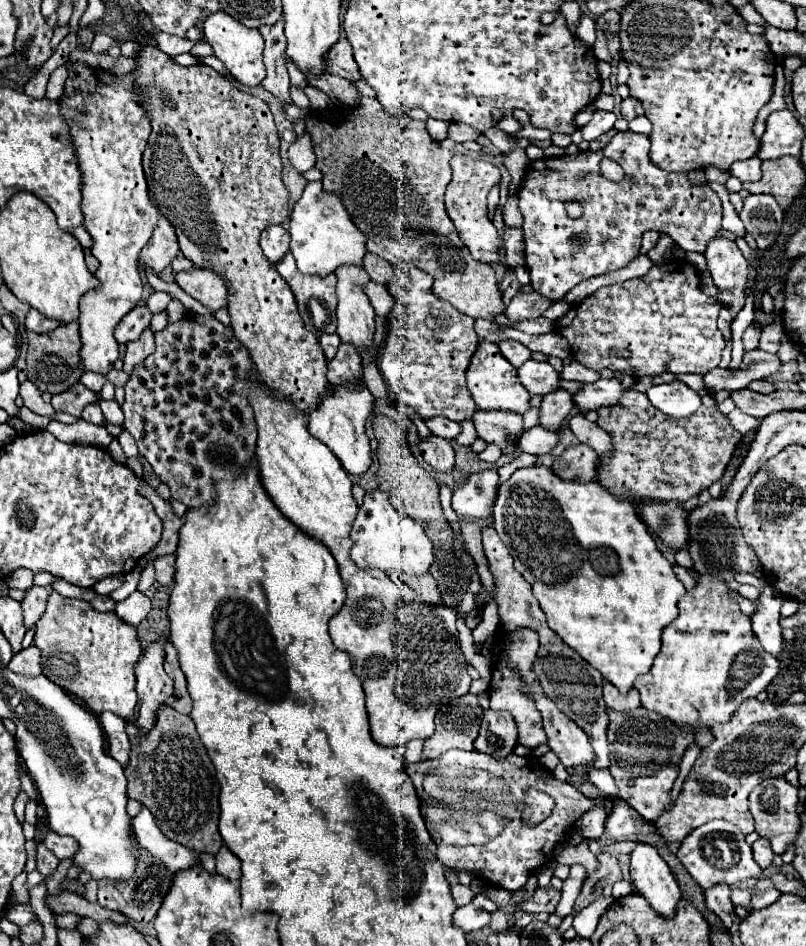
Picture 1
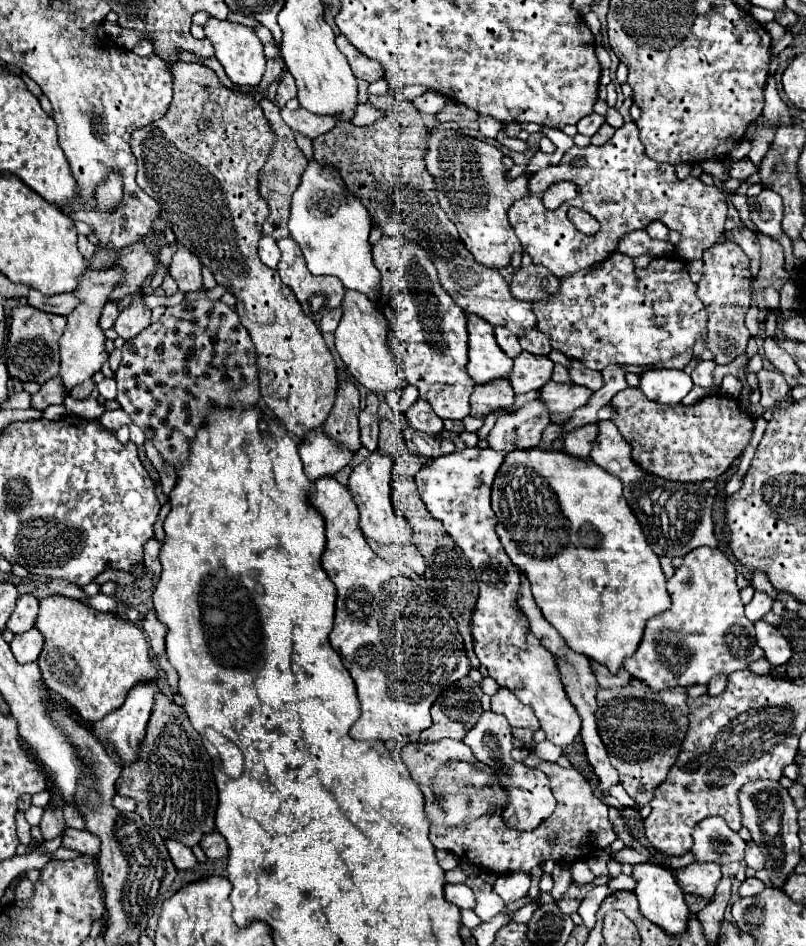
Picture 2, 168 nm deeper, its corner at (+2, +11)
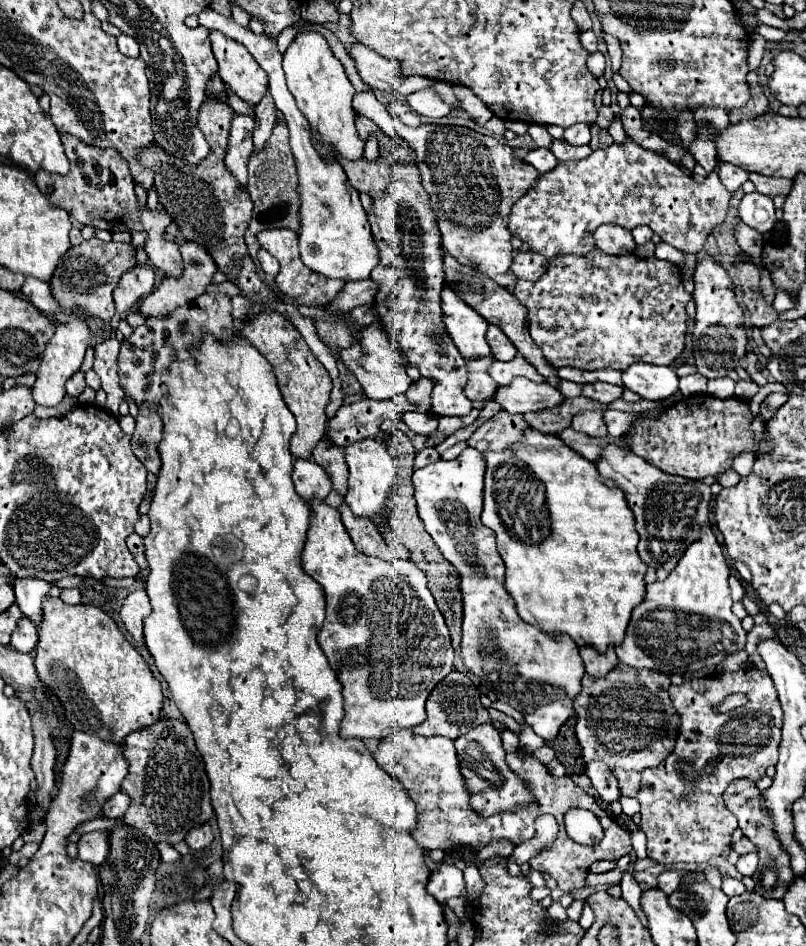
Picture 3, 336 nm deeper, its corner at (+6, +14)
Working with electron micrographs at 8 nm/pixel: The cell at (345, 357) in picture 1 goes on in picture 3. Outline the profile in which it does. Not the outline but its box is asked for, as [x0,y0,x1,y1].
[313,443,347,497]

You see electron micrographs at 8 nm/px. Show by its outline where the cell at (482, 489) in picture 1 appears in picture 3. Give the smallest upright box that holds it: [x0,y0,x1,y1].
[413,447,585,741]

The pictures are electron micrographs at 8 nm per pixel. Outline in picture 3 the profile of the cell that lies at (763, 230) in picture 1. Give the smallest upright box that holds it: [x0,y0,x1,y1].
[739,191,777,233]

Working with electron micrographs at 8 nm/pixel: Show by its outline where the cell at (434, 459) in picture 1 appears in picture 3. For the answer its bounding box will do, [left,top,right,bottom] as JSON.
[407,377,431,411]

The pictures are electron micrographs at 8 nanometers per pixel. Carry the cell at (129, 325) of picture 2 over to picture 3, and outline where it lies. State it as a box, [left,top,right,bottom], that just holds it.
[113,265,155,311]

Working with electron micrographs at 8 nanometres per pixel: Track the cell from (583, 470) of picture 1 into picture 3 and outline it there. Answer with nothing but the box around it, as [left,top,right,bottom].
[573,411,607,437]

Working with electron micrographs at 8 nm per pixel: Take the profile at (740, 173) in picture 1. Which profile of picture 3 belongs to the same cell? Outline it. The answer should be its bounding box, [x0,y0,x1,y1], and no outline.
[719,163,749,193]

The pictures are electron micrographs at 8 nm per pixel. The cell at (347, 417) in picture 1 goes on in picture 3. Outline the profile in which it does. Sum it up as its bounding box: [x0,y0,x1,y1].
[293,459,331,505]

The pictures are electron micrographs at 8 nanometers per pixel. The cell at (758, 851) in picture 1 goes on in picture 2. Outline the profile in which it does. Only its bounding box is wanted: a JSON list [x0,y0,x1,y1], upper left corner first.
[745,840,765,870]

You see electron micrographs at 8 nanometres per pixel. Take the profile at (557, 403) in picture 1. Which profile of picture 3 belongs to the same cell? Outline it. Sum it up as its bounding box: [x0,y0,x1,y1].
[467,411,527,453]

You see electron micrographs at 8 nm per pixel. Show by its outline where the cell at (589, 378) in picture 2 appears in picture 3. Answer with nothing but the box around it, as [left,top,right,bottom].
[583,383,623,405]

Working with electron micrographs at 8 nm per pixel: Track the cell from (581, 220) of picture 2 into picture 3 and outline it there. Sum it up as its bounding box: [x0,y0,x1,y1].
[595,225,635,255]

